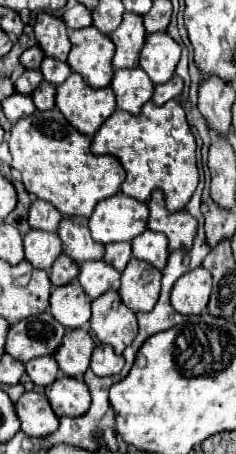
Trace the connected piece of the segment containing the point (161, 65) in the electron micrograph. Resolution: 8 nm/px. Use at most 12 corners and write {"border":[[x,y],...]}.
{"border":[[168,32],[146,34],[140,68],[152,82],[172,78],[180,46]]}

